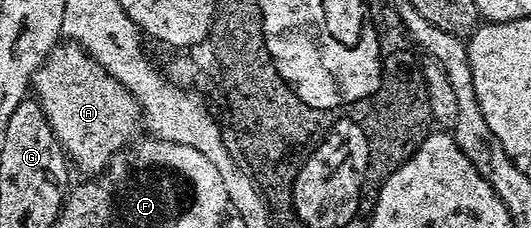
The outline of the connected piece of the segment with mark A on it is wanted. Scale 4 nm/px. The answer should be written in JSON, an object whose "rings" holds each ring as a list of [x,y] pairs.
{"rings":[[[73,41],[63,42],[50,52],[49,59],[35,72],[32,87],[38,90],[38,103],[69,162],[78,163],[87,176],[105,171],[112,156],[139,134],[140,108],[132,93]]]}

